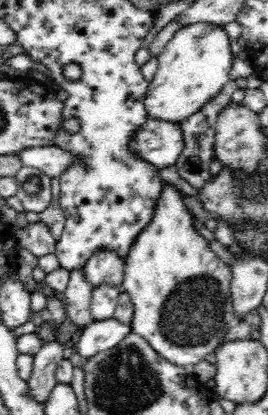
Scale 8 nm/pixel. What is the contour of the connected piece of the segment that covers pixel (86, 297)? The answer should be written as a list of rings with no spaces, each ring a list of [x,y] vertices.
[[[73,270],[69,284],[60,295],[66,305],[66,317],[81,330],[94,322],[90,313],[91,291],[93,289],[83,278],[82,270]]]

